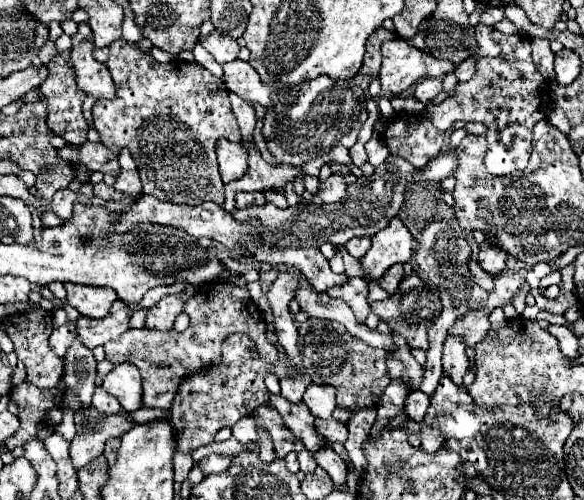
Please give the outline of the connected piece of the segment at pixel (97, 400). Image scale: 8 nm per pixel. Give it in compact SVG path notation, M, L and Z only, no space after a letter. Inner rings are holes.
M97 387L95 389L95 393L93 393L93 407L99 413L107 413L107 415L109 413L115 413L115 411L121 411L117 399L111 393L107 393L103 387Z

